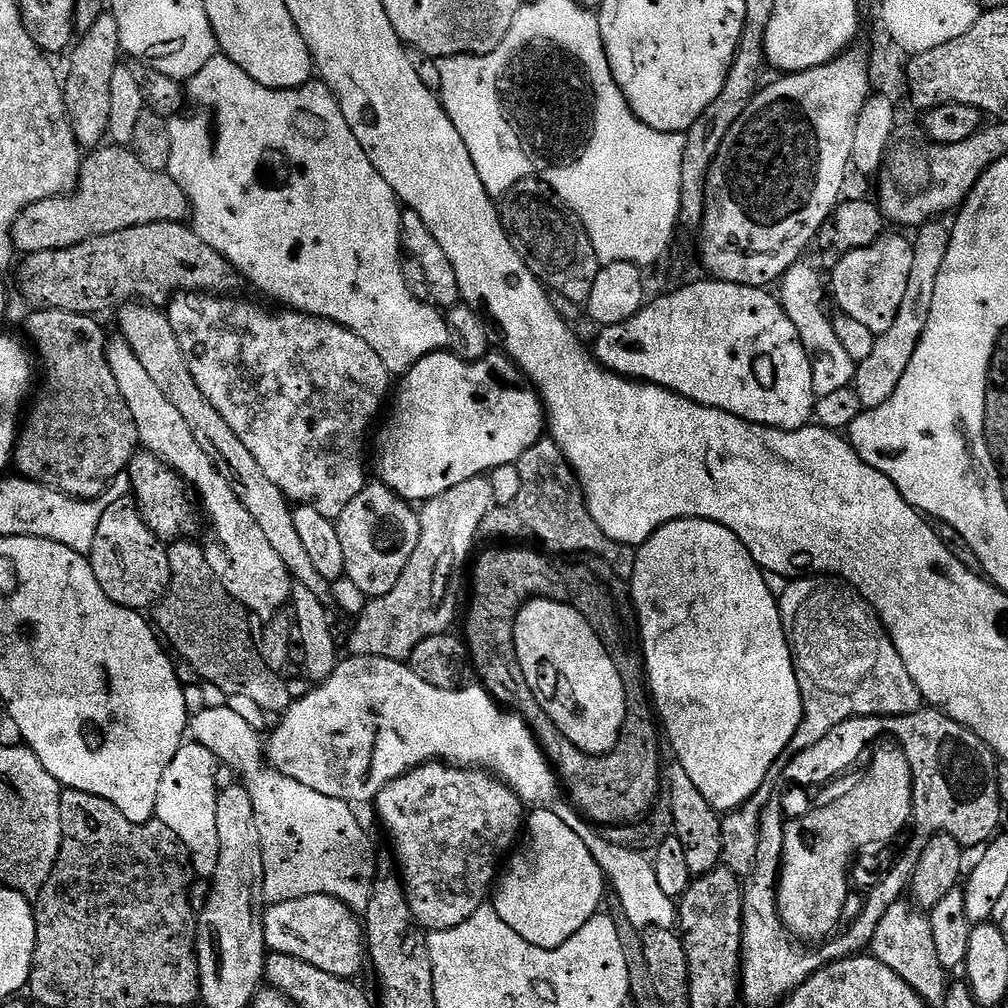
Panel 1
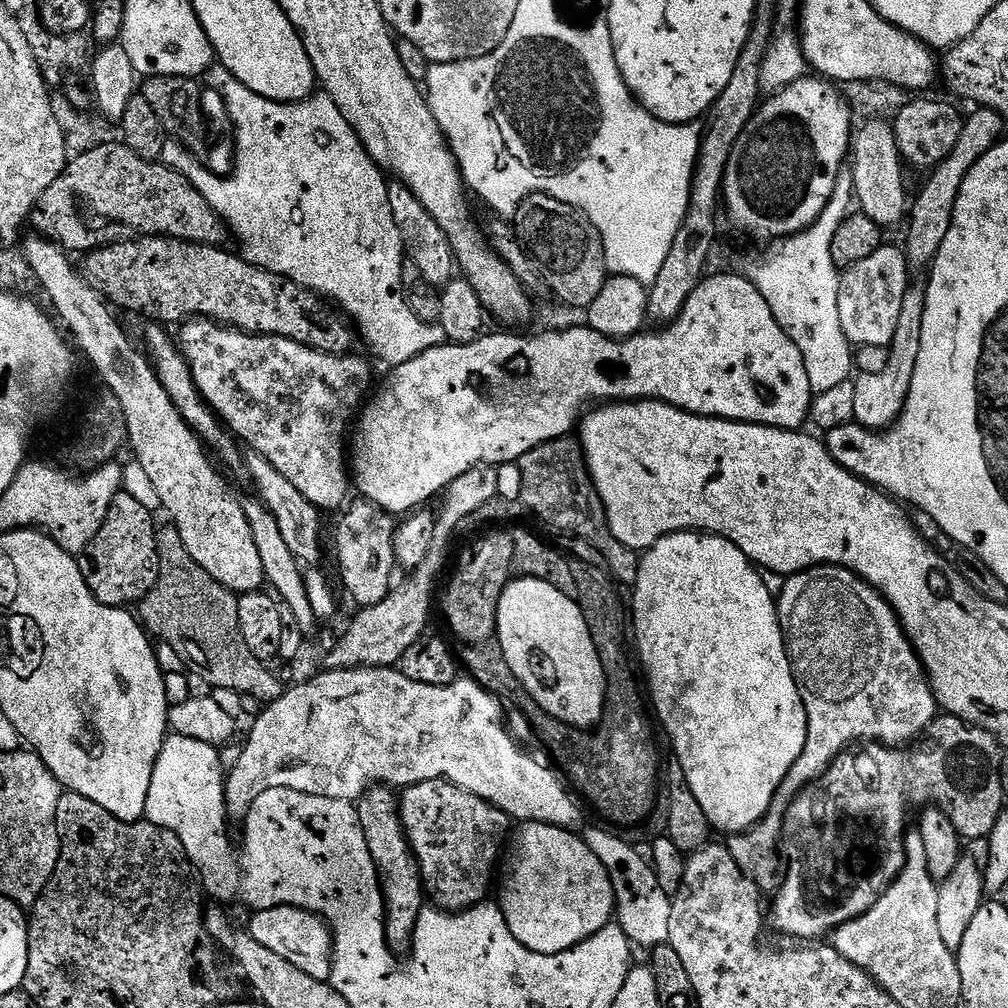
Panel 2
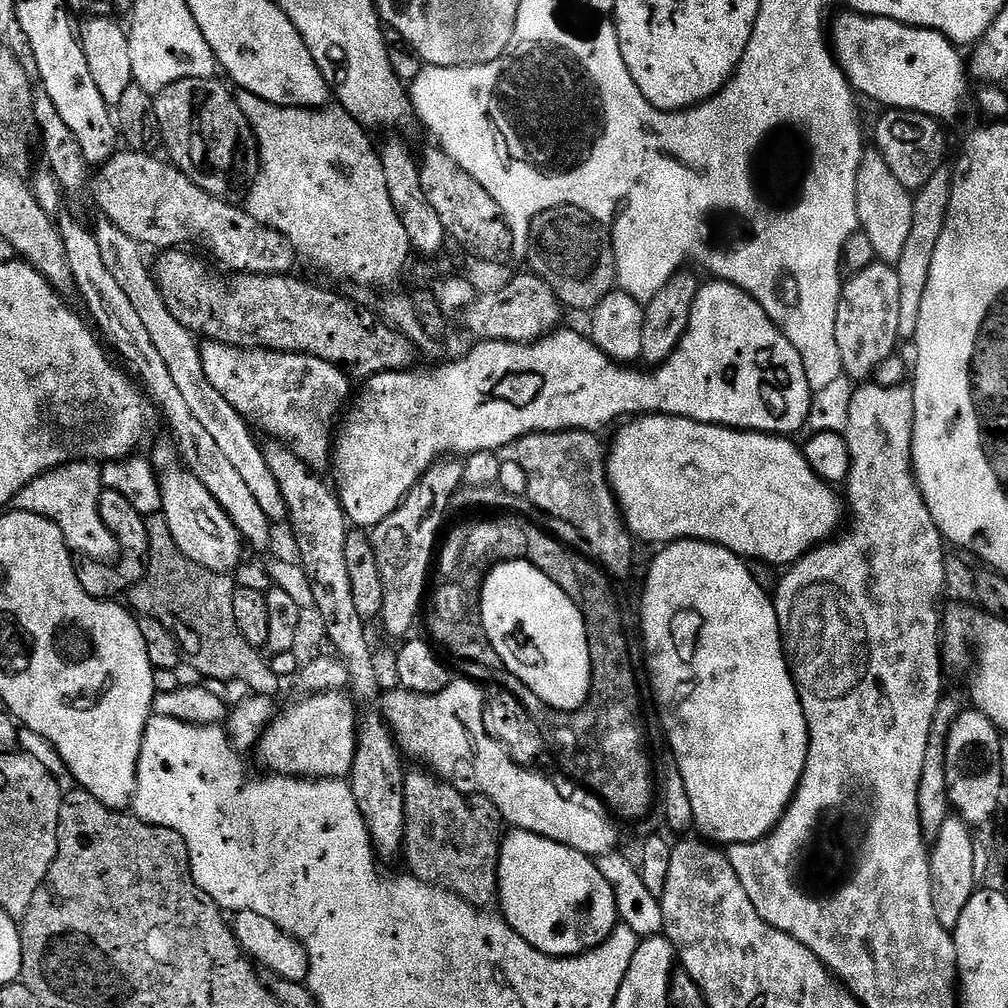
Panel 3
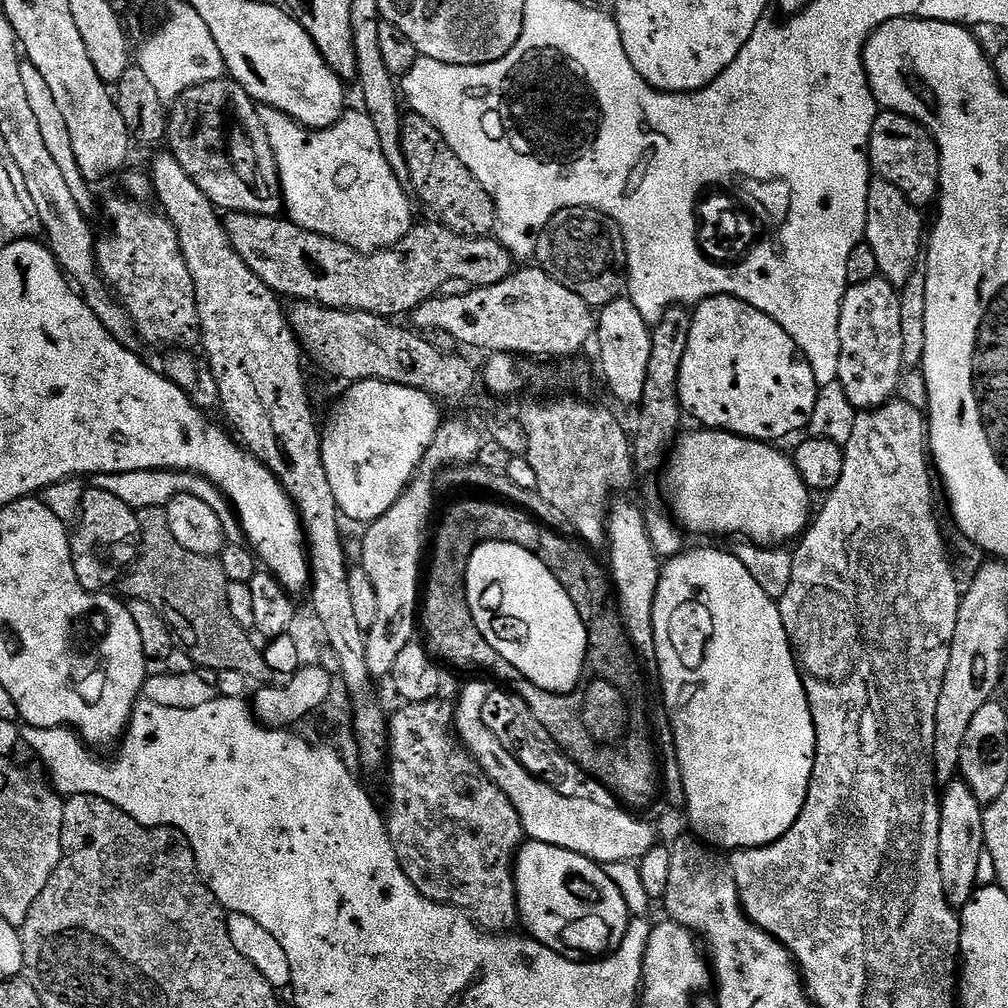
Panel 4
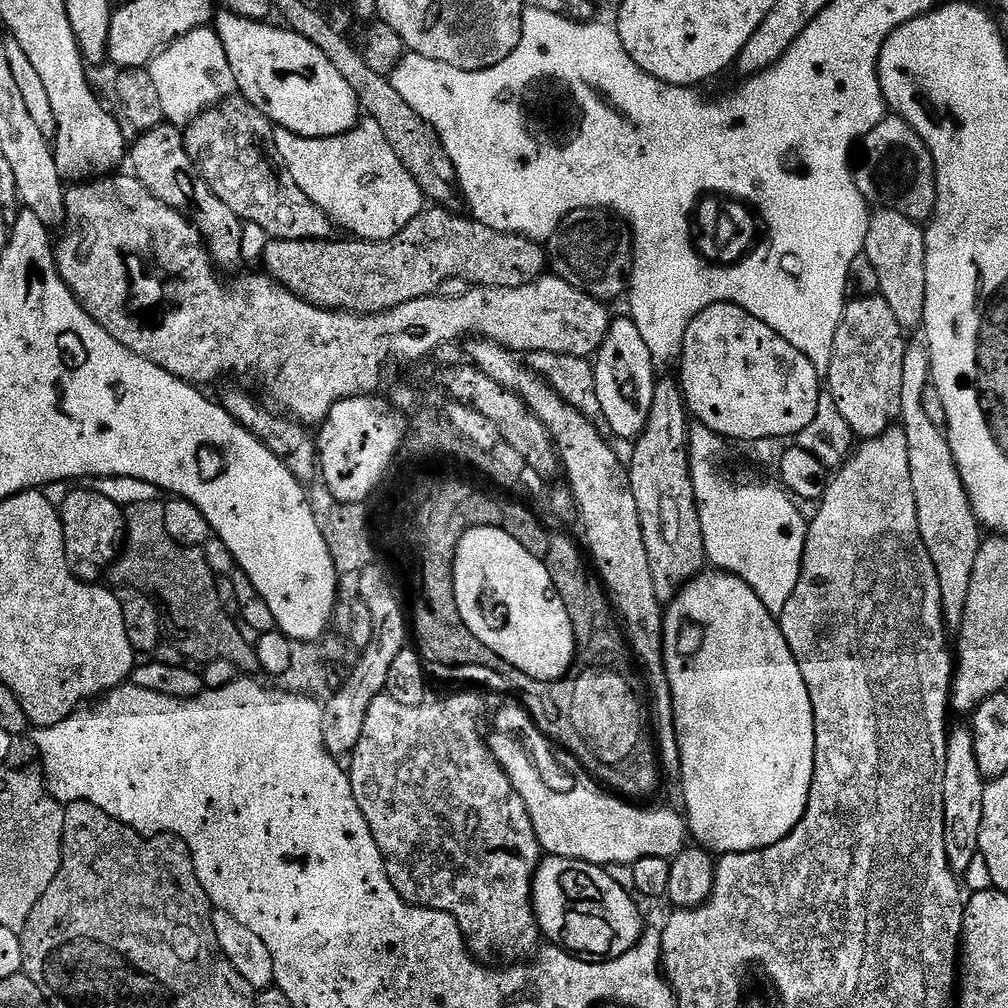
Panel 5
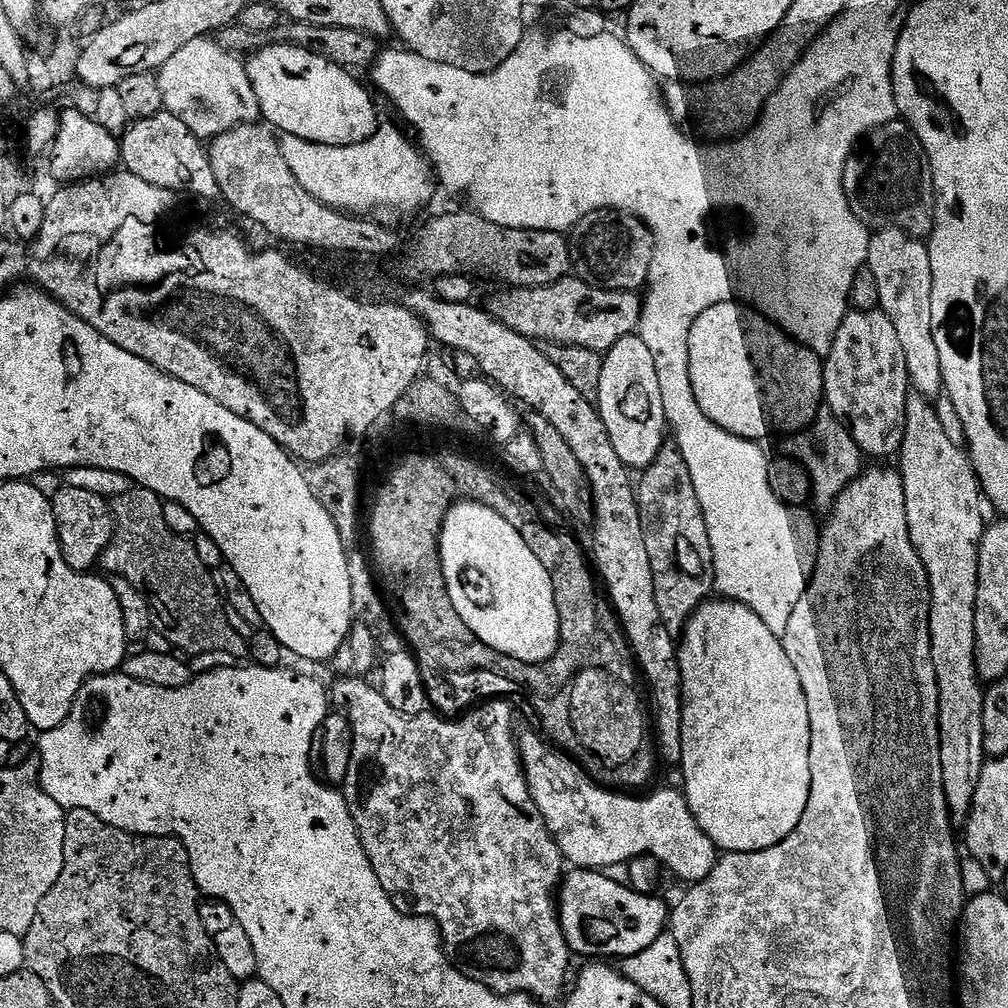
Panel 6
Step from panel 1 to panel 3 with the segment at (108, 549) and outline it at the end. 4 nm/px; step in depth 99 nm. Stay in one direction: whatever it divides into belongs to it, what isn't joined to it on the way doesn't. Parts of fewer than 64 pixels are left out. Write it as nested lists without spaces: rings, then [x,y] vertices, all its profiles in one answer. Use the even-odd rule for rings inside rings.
[[[105,490],[100,496],[100,513],[102,522],[112,532],[112,536],[119,544],[118,559],[115,562],[101,562],[99,560],[85,559],[77,567],[78,582],[82,582],[82,590],[86,594],[97,598],[116,598],[121,594],[127,593],[133,586],[142,579],[144,572],[148,568],[148,535],[144,525],[145,517],[140,515],[122,494]]]

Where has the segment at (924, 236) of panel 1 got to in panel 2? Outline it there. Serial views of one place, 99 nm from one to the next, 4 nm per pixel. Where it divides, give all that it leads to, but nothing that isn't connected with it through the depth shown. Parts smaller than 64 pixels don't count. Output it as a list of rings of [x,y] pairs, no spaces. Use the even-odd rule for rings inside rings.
[[[909,287],[902,298],[902,315],[898,318],[898,330],[888,348],[890,362],[886,362],[886,370],[878,374],[860,372],[854,383],[855,423],[863,428],[887,430],[895,424],[902,414],[904,403],[908,401],[910,386],[914,382],[914,366],[918,366],[918,350],[922,350],[922,318],[926,318],[926,291],[923,287]]]

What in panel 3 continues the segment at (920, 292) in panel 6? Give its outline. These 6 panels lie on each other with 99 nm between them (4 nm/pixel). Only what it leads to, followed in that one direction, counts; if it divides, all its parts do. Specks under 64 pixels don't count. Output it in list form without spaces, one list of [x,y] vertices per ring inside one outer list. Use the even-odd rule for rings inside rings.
[[[865,151],[858,170],[856,197],[860,228],[866,238],[870,238],[877,261],[895,266],[902,258],[902,249],[906,247],[906,238],[910,235],[910,226],[914,222],[914,196],[909,189],[902,186],[902,182],[898,182],[898,178],[894,178],[894,170],[890,170],[880,151]]]

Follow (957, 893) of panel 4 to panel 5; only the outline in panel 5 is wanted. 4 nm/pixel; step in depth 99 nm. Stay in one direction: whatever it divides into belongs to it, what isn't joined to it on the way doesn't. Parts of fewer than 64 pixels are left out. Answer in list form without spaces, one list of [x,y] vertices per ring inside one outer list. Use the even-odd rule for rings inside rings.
[[[971,727],[956,728],[948,736],[948,745],[942,748],[944,773],[944,829],[946,830],[946,858],[952,871],[963,874],[980,855],[978,834],[982,826],[982,798],[986,778],[978,770],[974,758],[974,738]]]

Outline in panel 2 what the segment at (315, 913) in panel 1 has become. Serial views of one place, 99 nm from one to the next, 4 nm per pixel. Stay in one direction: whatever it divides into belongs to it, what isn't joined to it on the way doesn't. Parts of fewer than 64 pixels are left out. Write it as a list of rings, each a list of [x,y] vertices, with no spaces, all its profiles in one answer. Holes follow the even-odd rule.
[[[278,906],[261,908],[253,911],[250,931],[254,939],[266,949],[283,957],[293,966],[298,966],[305,974],[318,980],[327,981],[332,975],[332,942],[333,935],[321,917],[304,908]]]

